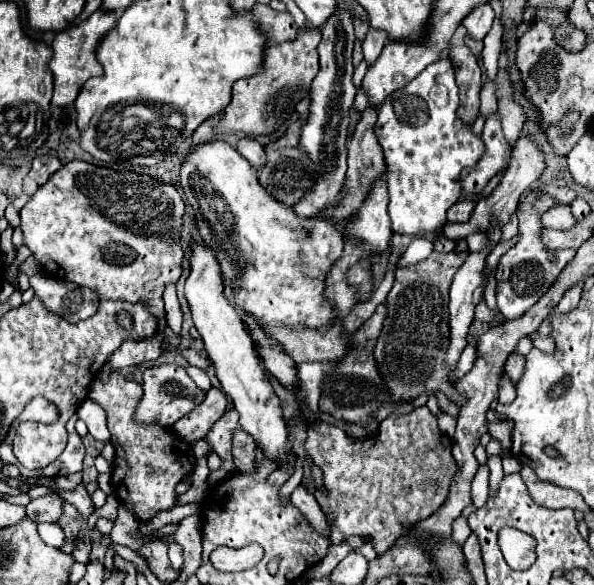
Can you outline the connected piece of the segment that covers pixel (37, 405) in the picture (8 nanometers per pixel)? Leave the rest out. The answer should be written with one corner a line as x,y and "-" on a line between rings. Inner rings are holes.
34,399
32,403
28,403
28,407
24,409
24,413
20,417
44,421
44,423
54,423
60,415
58,415
58,409
52,403
48,403
46,399

